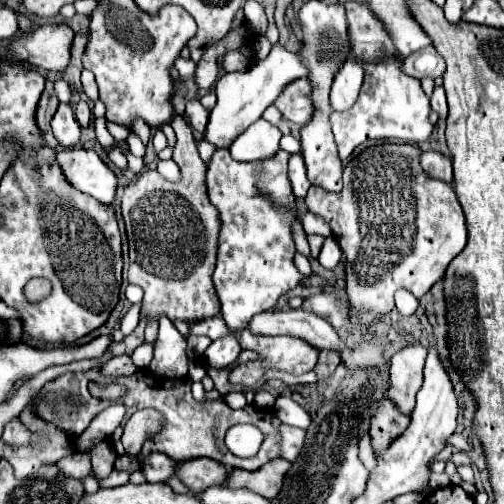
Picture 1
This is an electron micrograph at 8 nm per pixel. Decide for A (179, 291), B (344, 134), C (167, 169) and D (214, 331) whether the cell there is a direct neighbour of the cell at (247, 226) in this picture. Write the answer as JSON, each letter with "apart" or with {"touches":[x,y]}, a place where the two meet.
{"A":{"touches":[216,239]},"B":"apart","C":"apart","D":{"touches":[226,326]}}

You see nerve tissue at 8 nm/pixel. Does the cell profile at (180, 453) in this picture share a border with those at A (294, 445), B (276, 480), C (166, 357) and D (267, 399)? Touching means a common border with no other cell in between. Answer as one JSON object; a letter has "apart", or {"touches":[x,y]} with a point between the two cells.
{"A":{"touches":[279,440]},"B":{"touches":[256,469]},"C":{"touches":[163,376]},"D":{"touches":[262,408]}}

